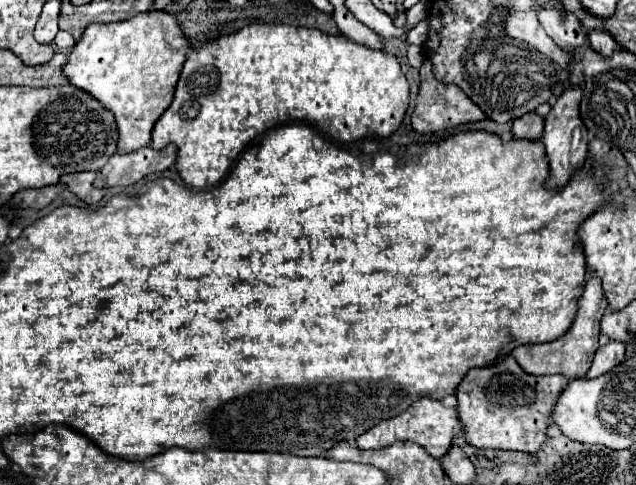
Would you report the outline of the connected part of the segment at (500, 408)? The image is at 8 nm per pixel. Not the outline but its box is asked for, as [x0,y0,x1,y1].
[456,355,568,453]

